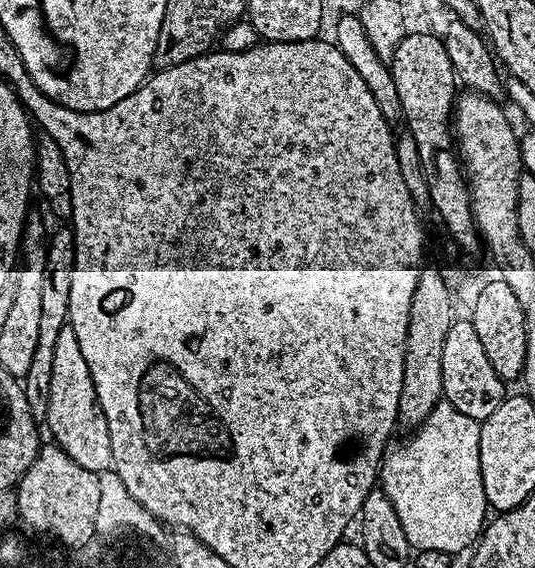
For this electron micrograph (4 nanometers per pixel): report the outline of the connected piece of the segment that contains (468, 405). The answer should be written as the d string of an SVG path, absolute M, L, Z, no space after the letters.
M456 319L447 332L446 343L443 344L442 356L443 400L449 401L462 415L470 415L470 419L482 422L498 407L502 407L506 396L506 383L490 367L490 359L486 359L486 351L482 351L482 343L478 339L478 331L474 331L471 320Z

